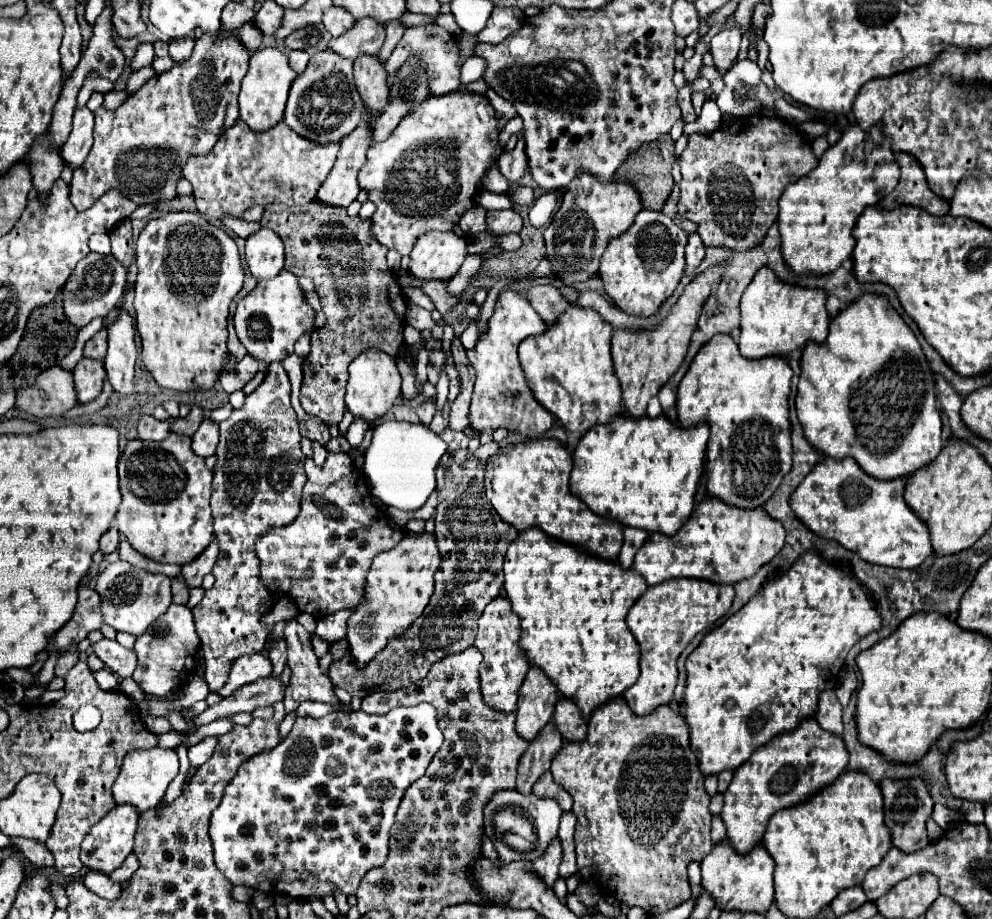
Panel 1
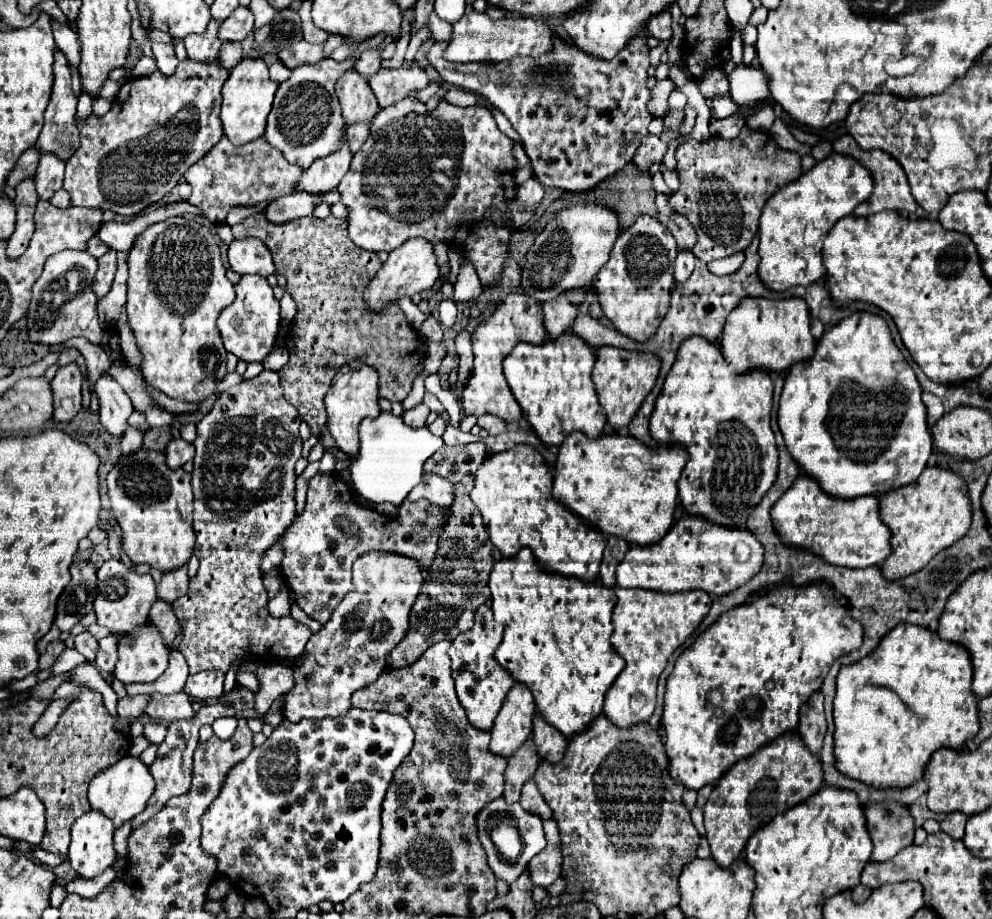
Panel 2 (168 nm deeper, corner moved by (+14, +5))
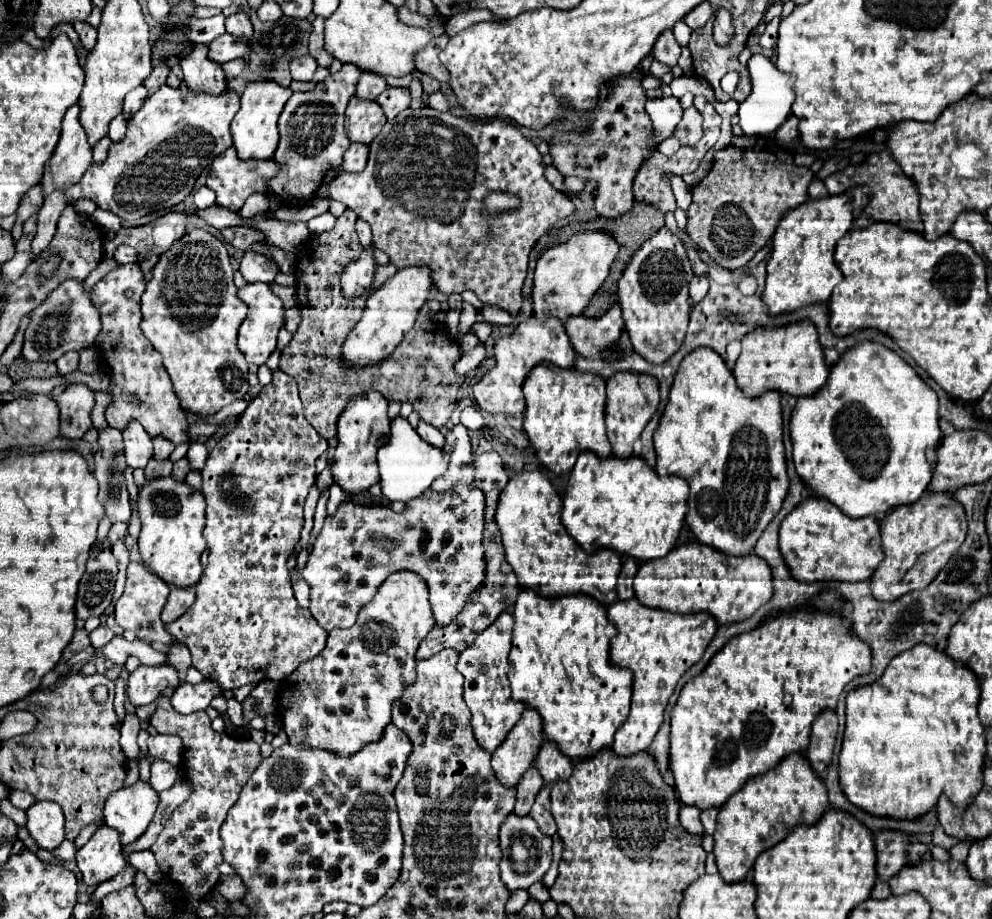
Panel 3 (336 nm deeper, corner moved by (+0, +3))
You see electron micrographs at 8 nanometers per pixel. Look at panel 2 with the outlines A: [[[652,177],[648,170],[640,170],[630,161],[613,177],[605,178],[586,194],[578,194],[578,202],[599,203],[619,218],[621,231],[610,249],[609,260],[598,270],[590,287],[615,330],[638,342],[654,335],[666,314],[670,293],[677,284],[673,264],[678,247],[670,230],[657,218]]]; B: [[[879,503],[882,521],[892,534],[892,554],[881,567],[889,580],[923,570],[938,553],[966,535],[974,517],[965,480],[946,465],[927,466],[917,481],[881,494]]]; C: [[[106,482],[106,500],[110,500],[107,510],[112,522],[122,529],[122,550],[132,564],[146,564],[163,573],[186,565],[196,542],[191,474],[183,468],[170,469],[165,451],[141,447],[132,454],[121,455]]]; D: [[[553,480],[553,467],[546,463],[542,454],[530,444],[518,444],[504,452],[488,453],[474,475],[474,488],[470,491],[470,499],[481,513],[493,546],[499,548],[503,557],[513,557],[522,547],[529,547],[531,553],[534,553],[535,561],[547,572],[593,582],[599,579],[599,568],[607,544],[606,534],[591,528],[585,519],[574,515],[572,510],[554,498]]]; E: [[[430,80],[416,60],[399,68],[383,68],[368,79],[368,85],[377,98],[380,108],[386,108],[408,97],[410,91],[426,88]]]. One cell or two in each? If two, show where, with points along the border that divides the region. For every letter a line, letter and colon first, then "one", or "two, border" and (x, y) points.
A: two, border (656, 217), (643, 213), (632, 225), (621, 230)
B: one
C: one
D: one
E: one

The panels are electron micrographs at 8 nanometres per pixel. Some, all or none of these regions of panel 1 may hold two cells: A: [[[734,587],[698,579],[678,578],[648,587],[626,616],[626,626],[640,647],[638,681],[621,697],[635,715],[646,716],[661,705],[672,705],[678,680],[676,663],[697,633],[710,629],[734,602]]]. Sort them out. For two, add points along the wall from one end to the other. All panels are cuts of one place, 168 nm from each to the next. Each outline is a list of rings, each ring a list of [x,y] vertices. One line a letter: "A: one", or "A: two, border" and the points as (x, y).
A: one

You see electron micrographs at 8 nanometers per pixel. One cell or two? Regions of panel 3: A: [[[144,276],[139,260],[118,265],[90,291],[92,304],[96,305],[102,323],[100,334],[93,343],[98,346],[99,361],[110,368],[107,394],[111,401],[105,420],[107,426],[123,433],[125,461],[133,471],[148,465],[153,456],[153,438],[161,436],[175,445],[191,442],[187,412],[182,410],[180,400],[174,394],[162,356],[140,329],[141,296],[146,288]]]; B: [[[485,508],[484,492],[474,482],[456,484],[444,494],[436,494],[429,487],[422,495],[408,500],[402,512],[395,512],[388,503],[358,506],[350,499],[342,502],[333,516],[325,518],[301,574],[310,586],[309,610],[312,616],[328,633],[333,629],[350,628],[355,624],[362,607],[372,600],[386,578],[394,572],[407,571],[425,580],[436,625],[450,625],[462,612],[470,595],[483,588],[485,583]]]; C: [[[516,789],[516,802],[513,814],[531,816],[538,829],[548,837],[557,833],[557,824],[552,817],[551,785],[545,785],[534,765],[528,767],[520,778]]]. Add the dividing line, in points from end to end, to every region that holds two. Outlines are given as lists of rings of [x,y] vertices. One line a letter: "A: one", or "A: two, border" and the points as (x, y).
A: two, border (123, 432), (135, 420), (152, 438)
B: one
C: two, border (544, 784), (535, 796), (528, 812), (529, 814)

